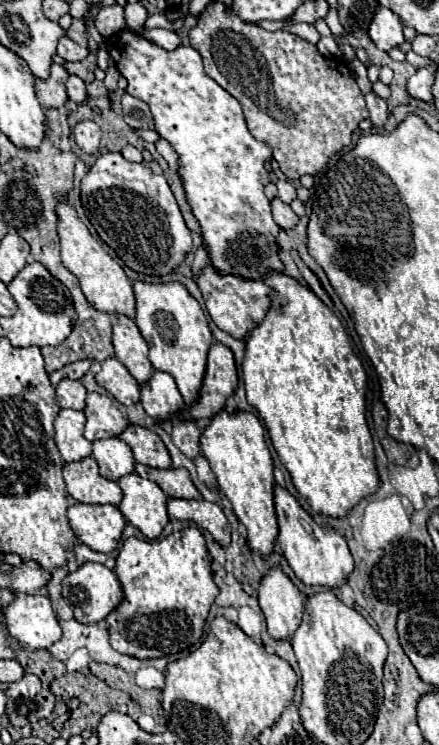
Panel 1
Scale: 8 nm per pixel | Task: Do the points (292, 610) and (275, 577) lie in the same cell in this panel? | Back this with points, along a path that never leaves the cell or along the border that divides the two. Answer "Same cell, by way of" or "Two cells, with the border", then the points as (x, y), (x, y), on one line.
Same cell, by way of (288, 603)

